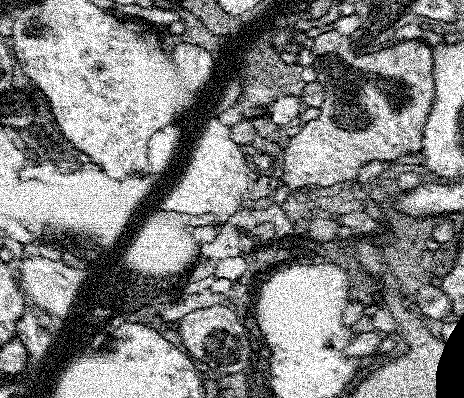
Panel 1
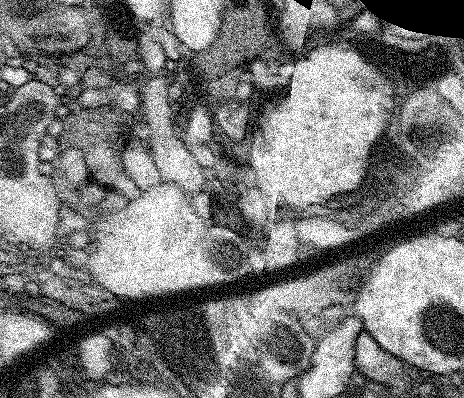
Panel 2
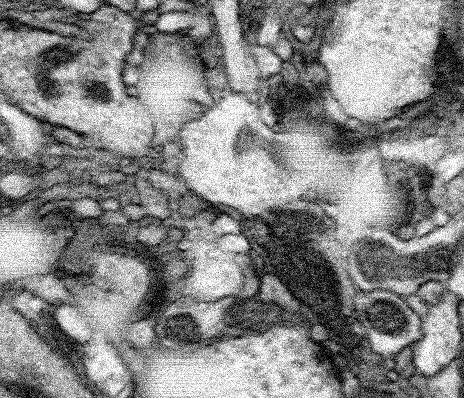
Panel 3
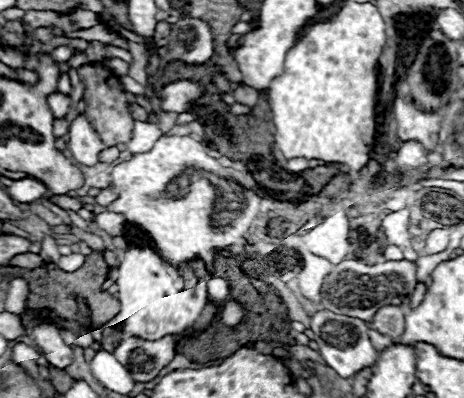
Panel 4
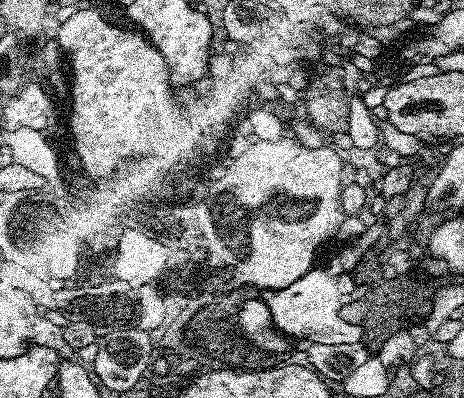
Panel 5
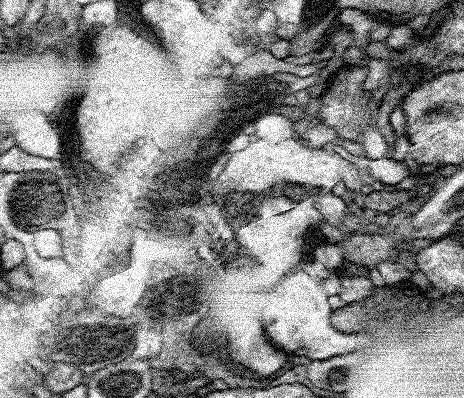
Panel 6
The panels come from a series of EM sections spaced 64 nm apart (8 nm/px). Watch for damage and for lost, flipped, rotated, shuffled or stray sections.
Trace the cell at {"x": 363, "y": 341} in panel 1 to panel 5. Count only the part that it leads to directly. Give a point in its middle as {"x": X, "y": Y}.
{"x": 421, "y": 371}

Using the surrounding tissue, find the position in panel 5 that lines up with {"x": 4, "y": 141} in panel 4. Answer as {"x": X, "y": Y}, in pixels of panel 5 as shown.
{"x": 436, "y": 114}

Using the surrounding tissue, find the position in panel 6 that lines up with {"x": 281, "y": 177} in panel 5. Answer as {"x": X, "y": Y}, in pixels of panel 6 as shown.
{"x": 282, "y": 165}

